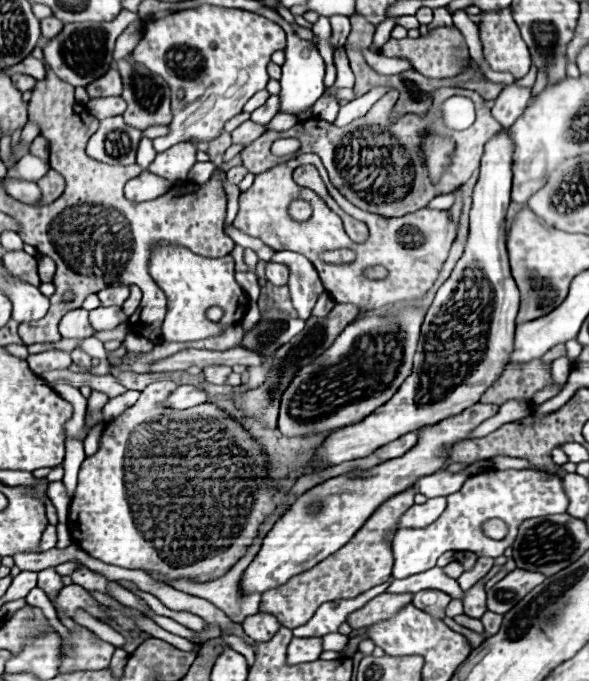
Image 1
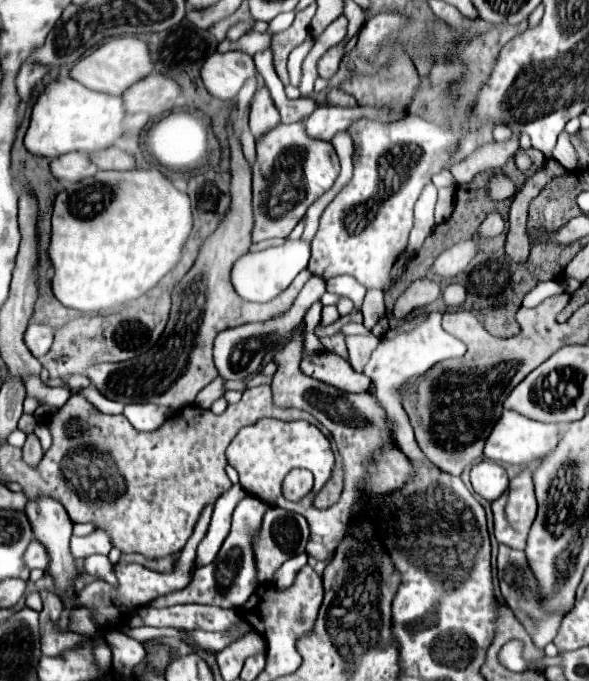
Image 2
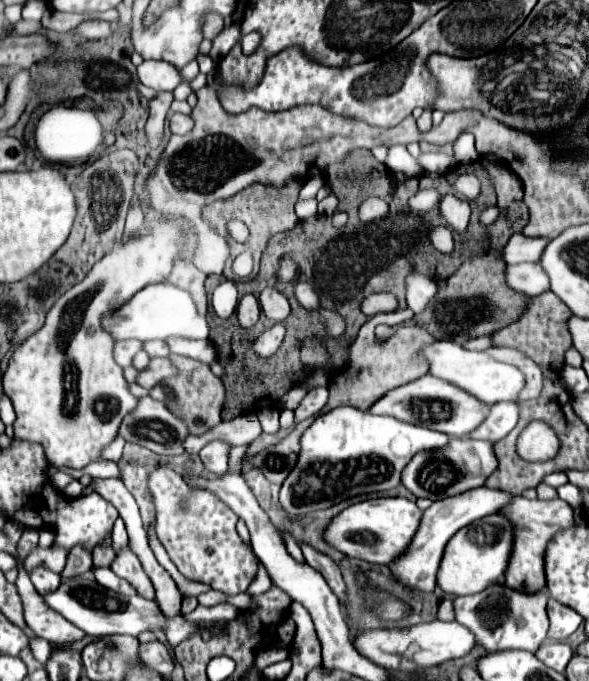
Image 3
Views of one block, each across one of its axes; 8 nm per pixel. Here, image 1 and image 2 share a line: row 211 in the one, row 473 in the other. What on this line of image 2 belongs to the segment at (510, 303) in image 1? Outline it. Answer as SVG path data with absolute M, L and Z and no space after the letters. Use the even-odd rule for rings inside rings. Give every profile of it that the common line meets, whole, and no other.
M482 460L482 462L474 464L472 472L470 472L470 480L472 480L474 492L490 502L496 500L498 496L502 496L504 490L508 488L506 470L492 460Z

